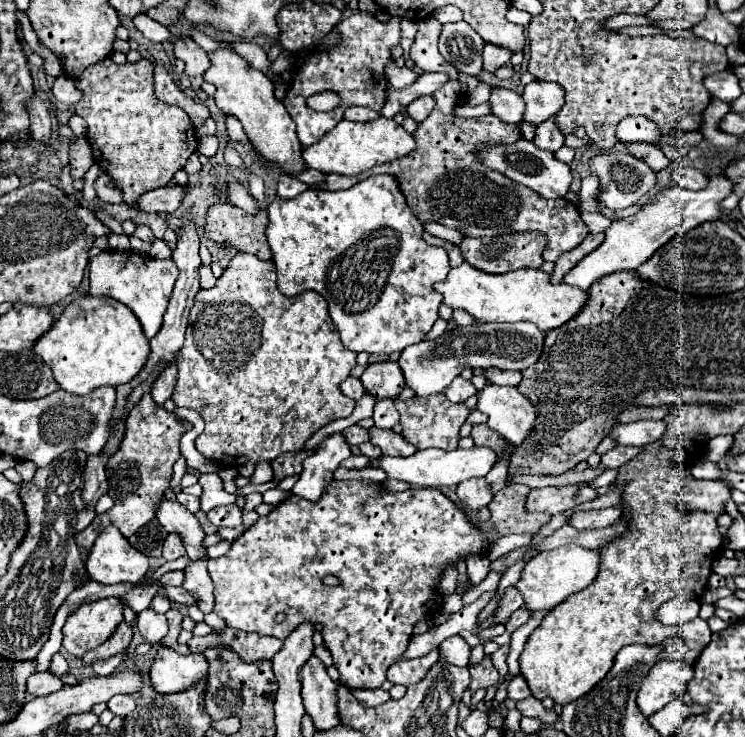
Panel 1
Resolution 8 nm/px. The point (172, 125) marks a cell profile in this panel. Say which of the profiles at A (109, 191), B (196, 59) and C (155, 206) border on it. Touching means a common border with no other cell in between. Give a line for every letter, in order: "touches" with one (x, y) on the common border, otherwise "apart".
A: touches (115, 183)
B: apart
C: touches (151, 191)

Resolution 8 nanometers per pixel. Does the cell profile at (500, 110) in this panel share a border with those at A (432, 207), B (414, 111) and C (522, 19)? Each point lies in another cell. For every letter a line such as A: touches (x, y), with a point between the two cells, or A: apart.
A: touches (504, 122)
B: apart
C: apart

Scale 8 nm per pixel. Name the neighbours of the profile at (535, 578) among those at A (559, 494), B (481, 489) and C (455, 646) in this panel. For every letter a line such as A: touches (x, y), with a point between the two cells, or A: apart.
A: apart
B: apart
C: apart

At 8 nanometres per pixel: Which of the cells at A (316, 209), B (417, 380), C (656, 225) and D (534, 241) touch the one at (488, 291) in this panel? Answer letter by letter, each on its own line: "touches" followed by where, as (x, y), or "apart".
A: touches (438, 282)
B: touches (513, 322)
C: touches (574, 286)
D: touches (498, 273)

